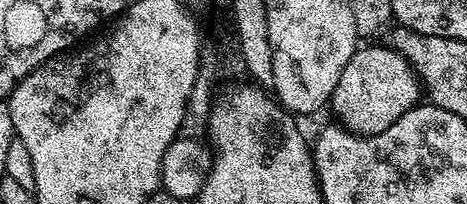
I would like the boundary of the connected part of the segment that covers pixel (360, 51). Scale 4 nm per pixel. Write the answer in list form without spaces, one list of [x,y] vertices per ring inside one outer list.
[[[380,42],[369,43],[372,44],[369,48],[357,47],[350,62],[346,62],[346,70],[342,70],[342,78],[338,78],[338,86],[334,86],[334,94],[330,101],[330,109],[332,108],[333,114],[337,116],[333,117],[349,132],[355,132],[357,136],[382,134],[382,130],[394,126],[394,122],[398,122],[402,114],[406,114],[422,100],[420,77],[412,69],[410,62],[402,58],[402,54],[398,54],[395,48],[391,46],[383,48],[376,43]]]

